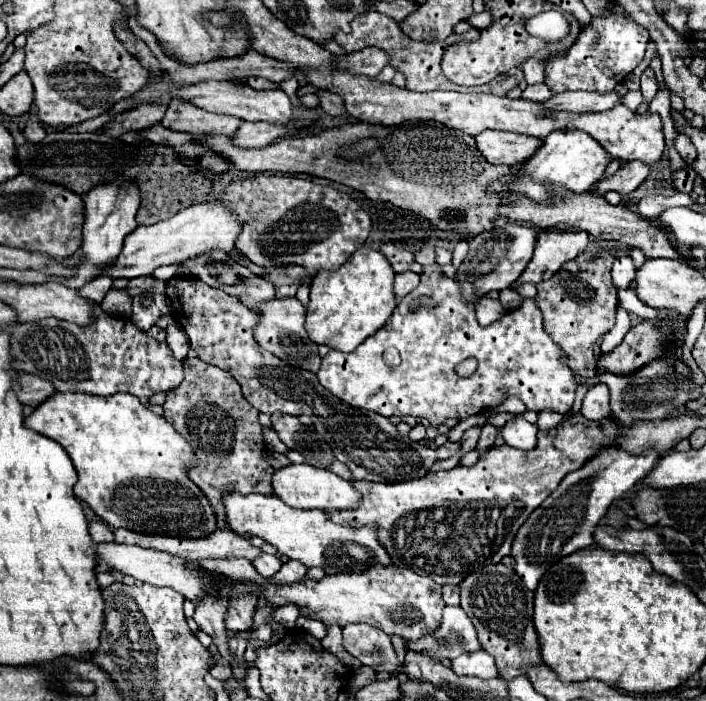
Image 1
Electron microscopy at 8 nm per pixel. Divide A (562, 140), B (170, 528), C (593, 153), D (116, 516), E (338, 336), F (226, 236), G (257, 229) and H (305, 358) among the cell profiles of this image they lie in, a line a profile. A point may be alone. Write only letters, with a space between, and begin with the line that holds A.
A C
B D
E
F
G
H

